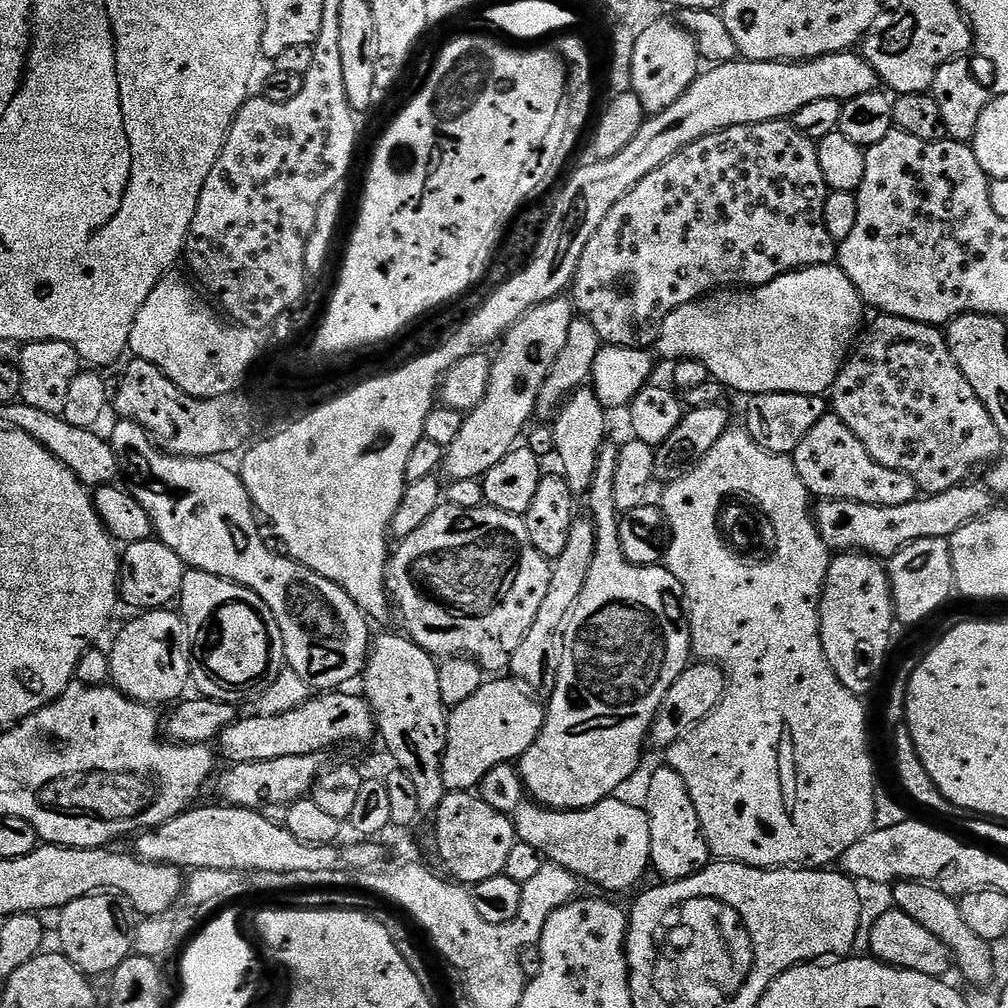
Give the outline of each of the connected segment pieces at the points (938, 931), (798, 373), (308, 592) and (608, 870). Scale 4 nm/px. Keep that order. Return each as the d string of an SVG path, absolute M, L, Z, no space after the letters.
M900 882L891 889L891 903L900 911L910 914L914 922L922 922L934 938L941 940L948 951L952 953L955 967L972 984L988 984L996 976L996 960L992 957L993 945L987 940L978 938L970 926L962 918L962 910L957 897L948 896L942 890L938 890L932 884L914 884L911 882Z
M819 264L799 272L788 272L769 284L733 292L717 290L686 306L678 306L660 327L660 338L654 348L669 362L702 362L715 383L731 391L733 388L736 392L745 392L748 398L771 392L824 396L836 383L842 362L848 359L861 335L864 312L866 305L848 275L838 266Z
M117 419L116 425L112 428L112 436L110 435L110 443L116 461L120 464L120 471L123 479L128 479L126 483L127 491L132 493L132 497L142 506L142 510L146 510L146 514L150 514L150 522L155 539L161 540L166 546L170 546L170 550L174 550L174 554L178 554L178 558L182 558L182 562L189 569L197 568L206 574L214 574L221 576L227 580L233 580L236 584L246 586L250 590L254 590L254 594L258 594L258 598L262 598L262 602L266 602L266 606L270 606L270 610L274 610L274 618L278 618L278 626L282 630L282 642L284 643L284 658L287 667L290 669L293 676L297 680L304 681L312 690L340 690L352 679L359 677L363 673L365 664L368 663L368 654L374 639L374 632L371 632L370 621L365 616L363 610L358 606L358 602L354 602L354 598L350 598L350 594L346 594L346 590L342 590L342 586L338 586L334 582L330 582L330 578L322 578L322 574L318 574L314 570L310 570L310 566L306 566L302 562L293 560L287 554L275 552L274 549L268 548L268 544L264 541L264 536L260 533L260 528L256 525L258 521L258 513L252 507L252 499L246 490L244 481L240 479L235 471L232 472L224 465L225 461L220 458L209 458L207 456L172 456L165 452L156 441L148 435L146 429L138 426L132 420Z
M509 764L495 767L478 788L488 805L513 817L517 839L521 843L538 849L549 863L562 866L583 881L586 879L610 892L622 892L634 887L651 867L650 822L647 811L643 808L628 806L615 797L608 797L592 808L580 808L578 811L549 809L531 799L519 771Z

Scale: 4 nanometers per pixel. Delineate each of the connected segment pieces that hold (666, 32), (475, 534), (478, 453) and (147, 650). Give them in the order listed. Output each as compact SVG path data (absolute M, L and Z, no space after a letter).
M675 19L656 20L644 24L634 45L631 91L642 102L645 113L655 114L674 106L702 71L702 57L695 37Z
M444 502L441 503L438 510L434 510L434 514L430 514L430 518L426 518L426 523L420 529L414 530L414 534L410 534L410 538L401 540L395 545L388 561L388 575L386 579L391 603L394 605L398 616L400 612L401 618L404 619L405 629L403 628L403 631L409 640L413 640L418 647L426 650L433 658L466 656L469 660L475 660L484 669L485 673L500 674L503 673L500 672L503 668L505 671L511 665L514 658L514 650L518 650L518 646L522 646L522 638L526 638L530 626L534 626L534 618L538 618L538 609L542 606L542 601L546 599L546 594L550 590L551 577L552 564L534 548L534 542L530 542L530 534L524 525L523 516L515 516L509 512L503 512L497 508L489 508L487 506L462 509L456 505Z
M567 295L557 296L555 300L534 306L534 310L527 312L510 331L504 333L495 349L497 352L494 352L486 398L478 402L473 412L465 415L461 433L458 434L458 438L454 438L454 442L444 453L442 472L443 475L449 476L447 478L449 481L480 480L490 470L490 466L498 466L498 462L502 462L502 458L506 458L506 454L510 454L513 448L521 443L526 429L533 423L532 418L537 415L536 403L543 383L546 382L551 367L558 361L562 348L566 346L566 338L570 335L570 322L573 318L574 305L571 299Z
M144 610L116 636L110 651L111 683L131 700L140 704L171 705L190 688L192 643L184 618L176 610Z

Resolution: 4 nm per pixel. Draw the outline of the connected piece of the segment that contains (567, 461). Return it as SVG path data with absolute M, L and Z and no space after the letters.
M583 386L577 388L564 401L554 416L556 424L551 425L556 443L554 456L555 459L560 459L560 464L564 467L562 475L572 487L573 493L587 493L594 482L600 451L606 444L604 431L607 430L608 424L604 421L604 415L606 415L606 409L600 399L596 397L595 391L591 387Z

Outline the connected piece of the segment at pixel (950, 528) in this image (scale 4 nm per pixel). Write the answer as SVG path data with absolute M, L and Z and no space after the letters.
M972 483L959 484L942 494L924 494L898 506L824 498L815 505L814 519L820 528L820 537L826 542L829 550L840 554L857 551L877 558L891 558L922 538L948 540L958 530L962 530L962 526L991 512L994 507L992 493L987 487L980 485L979 488Z

